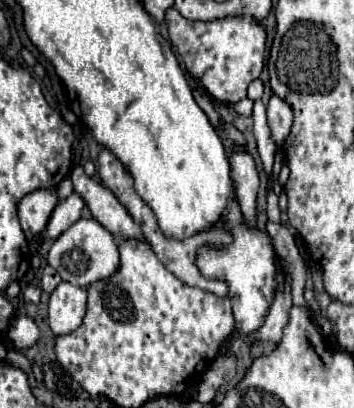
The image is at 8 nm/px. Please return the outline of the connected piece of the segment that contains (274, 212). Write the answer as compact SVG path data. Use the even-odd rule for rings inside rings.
M268 190L266 192L266 212L268 212L268 218L272 222L280 222L280 208L278 208L278 196L274 190Z

